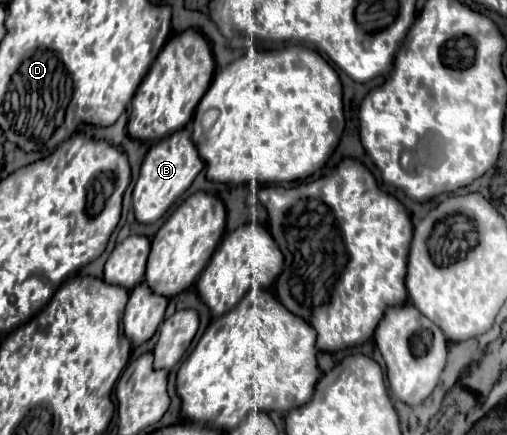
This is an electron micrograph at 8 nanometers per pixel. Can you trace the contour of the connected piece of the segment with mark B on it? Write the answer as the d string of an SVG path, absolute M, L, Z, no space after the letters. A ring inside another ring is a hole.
M190 128L176 130L174 134L152 144L144 156L144 162L140 166L140 176L136 180L134 194L132 194L132 208L134 208L136 220L150 224L162 218L164 212L176 202L176 198L192 184L192 180L202 170L202 166L204 162L198 158L198 150L192 144Z

